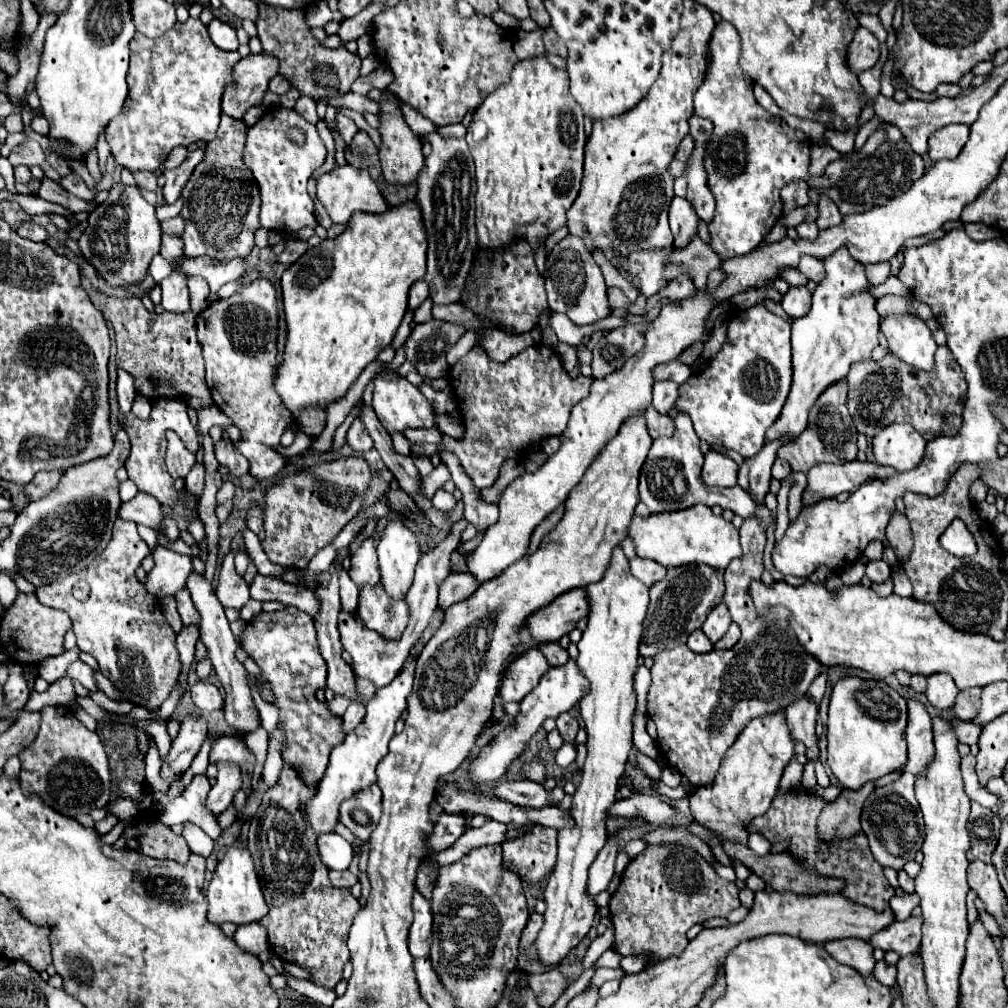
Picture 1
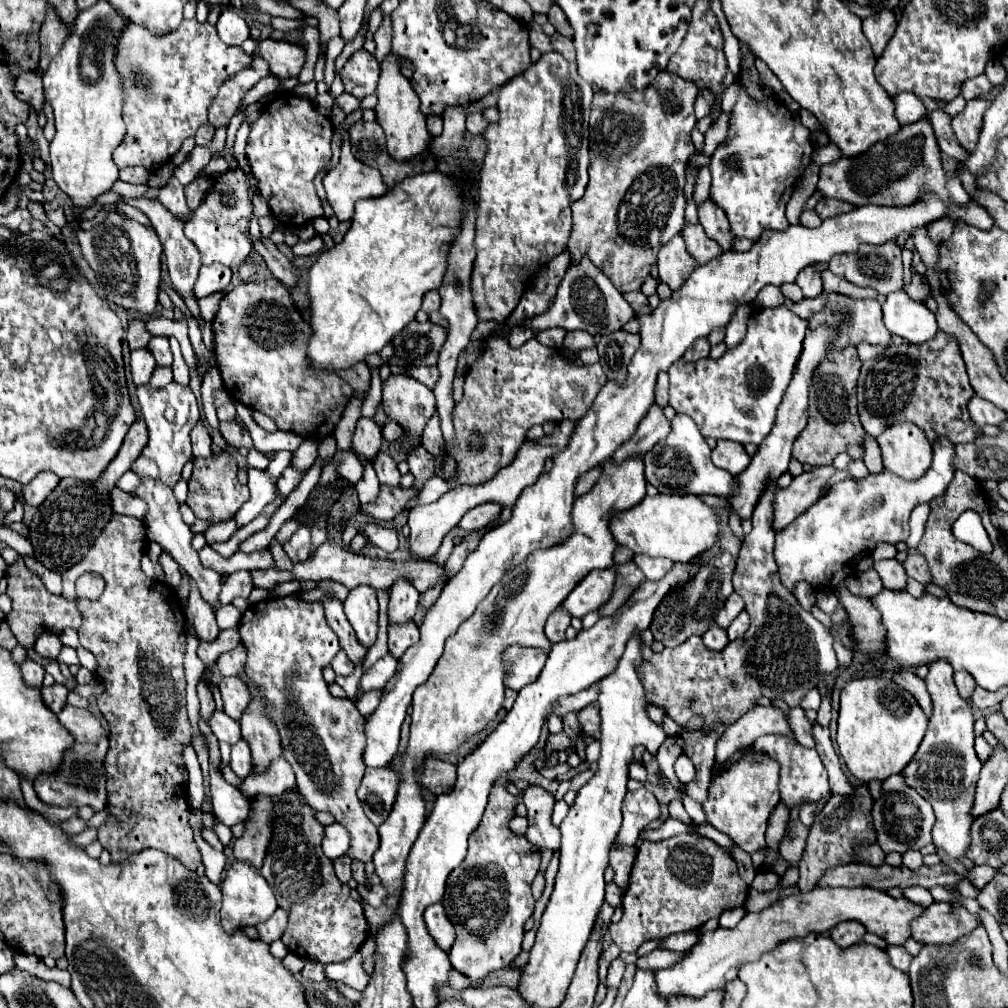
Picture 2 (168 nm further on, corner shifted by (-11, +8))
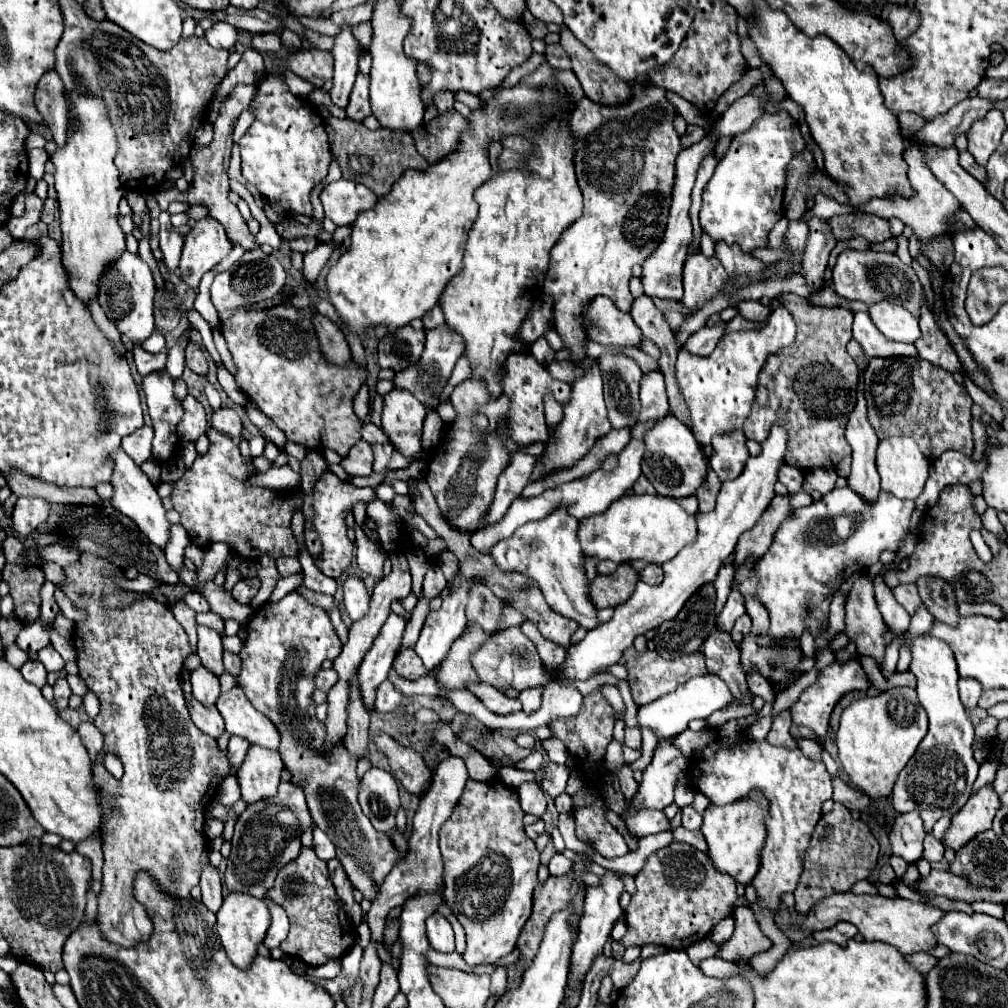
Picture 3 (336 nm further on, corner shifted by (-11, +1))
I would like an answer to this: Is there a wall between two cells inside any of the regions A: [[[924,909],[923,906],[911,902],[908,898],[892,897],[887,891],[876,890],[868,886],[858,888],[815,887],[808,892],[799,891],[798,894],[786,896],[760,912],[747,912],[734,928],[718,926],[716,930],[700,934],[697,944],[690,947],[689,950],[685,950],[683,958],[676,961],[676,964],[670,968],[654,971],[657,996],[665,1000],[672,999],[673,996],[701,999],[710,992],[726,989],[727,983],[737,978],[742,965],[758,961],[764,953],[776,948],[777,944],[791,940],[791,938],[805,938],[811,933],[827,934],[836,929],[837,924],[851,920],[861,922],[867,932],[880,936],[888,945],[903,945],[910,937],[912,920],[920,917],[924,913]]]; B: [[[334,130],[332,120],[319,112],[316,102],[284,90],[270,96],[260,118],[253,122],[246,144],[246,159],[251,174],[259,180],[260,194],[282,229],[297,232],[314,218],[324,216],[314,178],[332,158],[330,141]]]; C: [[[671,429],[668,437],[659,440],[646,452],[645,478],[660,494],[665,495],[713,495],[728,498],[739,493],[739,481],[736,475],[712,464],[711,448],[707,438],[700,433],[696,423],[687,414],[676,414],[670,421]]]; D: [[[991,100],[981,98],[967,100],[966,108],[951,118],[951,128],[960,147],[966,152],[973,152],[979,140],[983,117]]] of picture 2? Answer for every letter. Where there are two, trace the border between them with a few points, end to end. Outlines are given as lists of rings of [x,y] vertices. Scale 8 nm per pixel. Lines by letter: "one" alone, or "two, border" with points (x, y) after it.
A: one
B: one
C: one
D: one

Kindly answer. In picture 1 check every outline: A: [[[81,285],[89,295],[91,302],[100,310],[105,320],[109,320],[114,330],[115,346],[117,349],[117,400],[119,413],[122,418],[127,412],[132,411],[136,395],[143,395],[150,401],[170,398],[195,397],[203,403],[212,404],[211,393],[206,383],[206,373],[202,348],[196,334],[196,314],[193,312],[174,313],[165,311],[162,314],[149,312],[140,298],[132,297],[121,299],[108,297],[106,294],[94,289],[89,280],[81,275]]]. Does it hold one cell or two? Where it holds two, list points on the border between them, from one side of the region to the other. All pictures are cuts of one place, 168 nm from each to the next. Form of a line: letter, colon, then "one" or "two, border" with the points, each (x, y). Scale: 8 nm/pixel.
A: two, border (118, 369), (126, 370), (132, 376), (138, 394)

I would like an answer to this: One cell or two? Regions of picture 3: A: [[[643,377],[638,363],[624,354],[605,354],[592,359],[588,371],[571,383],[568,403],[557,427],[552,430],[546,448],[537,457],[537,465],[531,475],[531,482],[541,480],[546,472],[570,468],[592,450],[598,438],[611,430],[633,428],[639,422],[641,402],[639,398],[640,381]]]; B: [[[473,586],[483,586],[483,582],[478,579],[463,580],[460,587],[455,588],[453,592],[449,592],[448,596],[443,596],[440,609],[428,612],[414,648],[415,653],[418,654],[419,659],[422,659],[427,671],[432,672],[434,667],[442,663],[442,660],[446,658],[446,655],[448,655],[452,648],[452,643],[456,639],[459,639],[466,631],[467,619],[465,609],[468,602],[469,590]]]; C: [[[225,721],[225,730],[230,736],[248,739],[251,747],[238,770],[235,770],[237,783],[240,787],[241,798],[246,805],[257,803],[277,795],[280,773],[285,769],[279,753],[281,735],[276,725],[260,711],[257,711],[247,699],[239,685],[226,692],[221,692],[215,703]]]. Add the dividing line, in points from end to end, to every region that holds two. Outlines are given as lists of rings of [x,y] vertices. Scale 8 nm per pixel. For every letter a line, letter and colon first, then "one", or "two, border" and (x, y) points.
A: two, border (599, 359), (602, 395), (606, 407), (607, 420), (611, 429)
B: one
C: two, border (251, 745), (256, 744), (268, 749), (278, 750)

